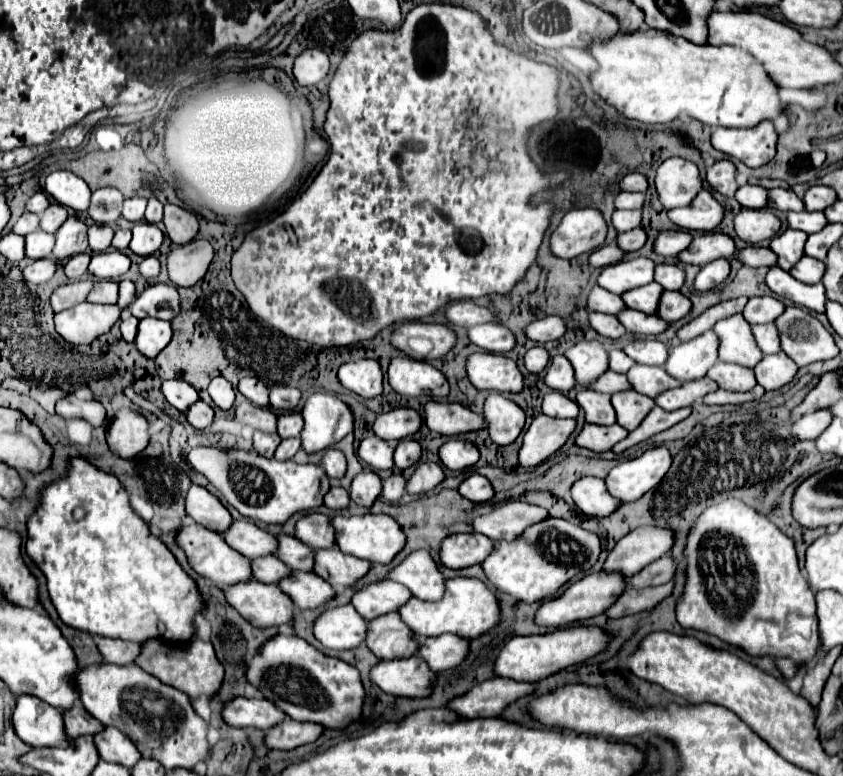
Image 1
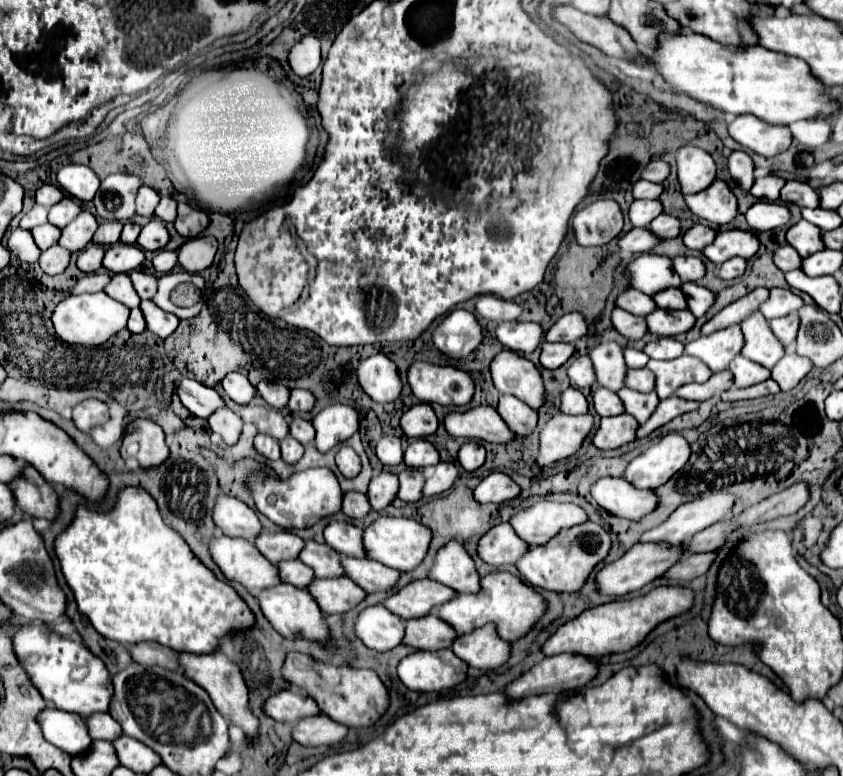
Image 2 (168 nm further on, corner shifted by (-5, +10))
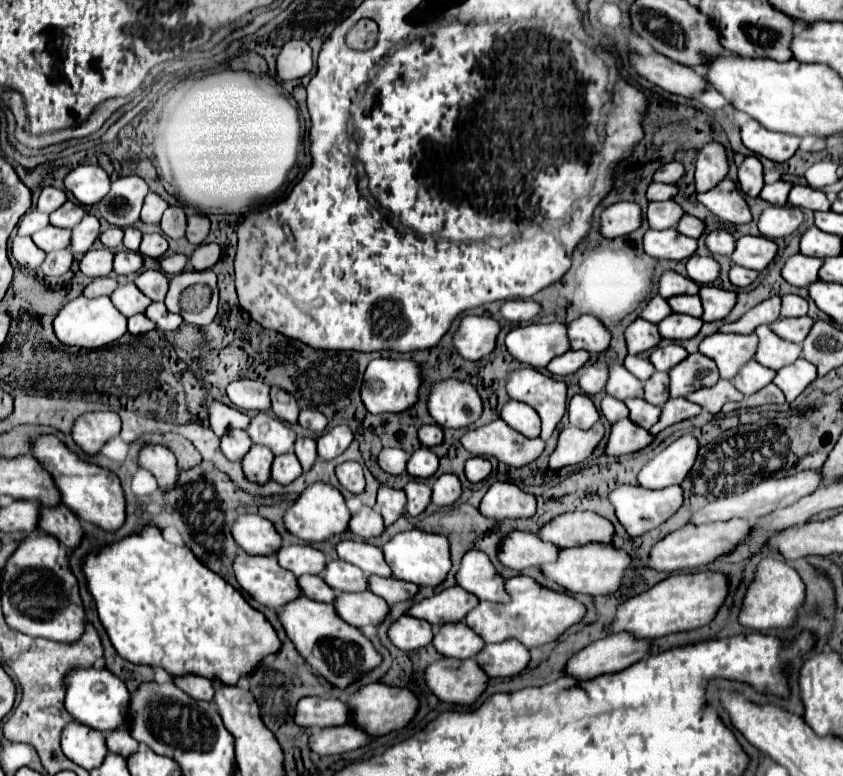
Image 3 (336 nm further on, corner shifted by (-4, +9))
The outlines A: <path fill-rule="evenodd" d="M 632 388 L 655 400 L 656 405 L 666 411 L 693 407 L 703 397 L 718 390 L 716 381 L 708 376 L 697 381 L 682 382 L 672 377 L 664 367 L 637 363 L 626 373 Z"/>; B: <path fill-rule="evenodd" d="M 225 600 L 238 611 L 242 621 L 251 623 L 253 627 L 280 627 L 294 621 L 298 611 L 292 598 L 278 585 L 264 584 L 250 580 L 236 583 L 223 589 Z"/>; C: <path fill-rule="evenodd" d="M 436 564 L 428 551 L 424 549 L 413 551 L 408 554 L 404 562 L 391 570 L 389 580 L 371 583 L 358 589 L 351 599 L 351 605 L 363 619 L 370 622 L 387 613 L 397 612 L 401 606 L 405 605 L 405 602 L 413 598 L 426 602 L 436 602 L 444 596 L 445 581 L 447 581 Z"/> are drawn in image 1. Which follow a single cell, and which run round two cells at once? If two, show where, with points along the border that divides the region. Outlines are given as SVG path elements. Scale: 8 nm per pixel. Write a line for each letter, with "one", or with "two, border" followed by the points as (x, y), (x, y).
A: two, border (683, 382), (680, 386), (664, 390), (655, 400)
B: one
C: two, border (389, 580), (401, 583), (413, 597)

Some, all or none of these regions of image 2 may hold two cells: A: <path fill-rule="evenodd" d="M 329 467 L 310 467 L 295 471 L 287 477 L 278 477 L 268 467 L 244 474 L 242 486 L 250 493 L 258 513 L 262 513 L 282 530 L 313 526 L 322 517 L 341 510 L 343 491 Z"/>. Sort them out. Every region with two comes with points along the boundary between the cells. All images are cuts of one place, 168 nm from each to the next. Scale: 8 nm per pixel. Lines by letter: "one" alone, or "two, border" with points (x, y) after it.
A: one

